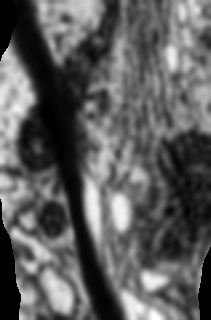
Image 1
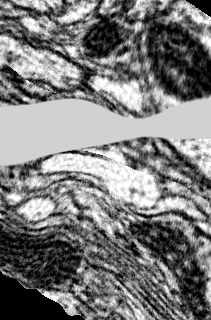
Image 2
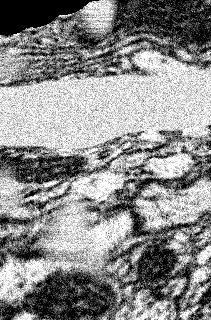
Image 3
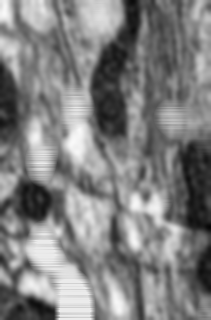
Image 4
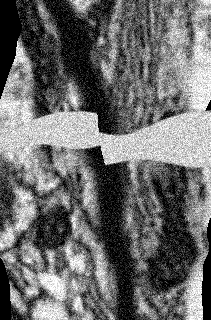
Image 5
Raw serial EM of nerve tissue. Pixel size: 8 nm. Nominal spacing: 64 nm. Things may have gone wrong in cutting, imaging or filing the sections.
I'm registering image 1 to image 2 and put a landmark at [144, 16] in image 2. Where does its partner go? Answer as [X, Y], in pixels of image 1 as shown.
[30, 180]

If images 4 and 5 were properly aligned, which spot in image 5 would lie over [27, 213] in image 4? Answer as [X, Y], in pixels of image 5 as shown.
[44, 244]

